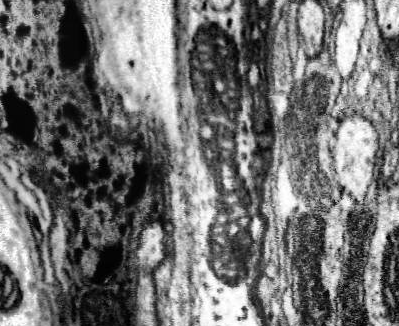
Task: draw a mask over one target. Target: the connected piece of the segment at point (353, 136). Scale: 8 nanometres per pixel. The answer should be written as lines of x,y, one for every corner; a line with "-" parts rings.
361,115
345,117
339,123
337,135
335,135
335,147
333,147
333,163
335,163
335,179
341,185
343,191
347,191
357,203
363,203
367,187
375,173
377,163
377,149
379,149
379,135
371,121
367,121

